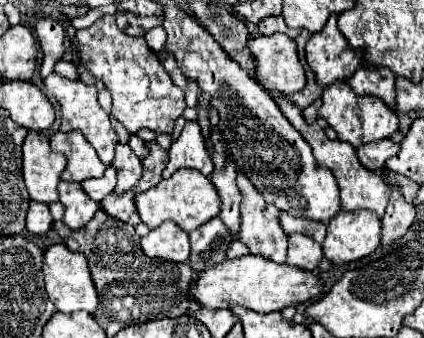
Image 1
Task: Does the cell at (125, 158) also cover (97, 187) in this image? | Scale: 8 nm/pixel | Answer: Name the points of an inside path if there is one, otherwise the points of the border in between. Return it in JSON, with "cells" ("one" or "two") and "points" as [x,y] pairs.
{"cells":"two","points":[[112,165],[117,172],[117,182],[113,193]]}

